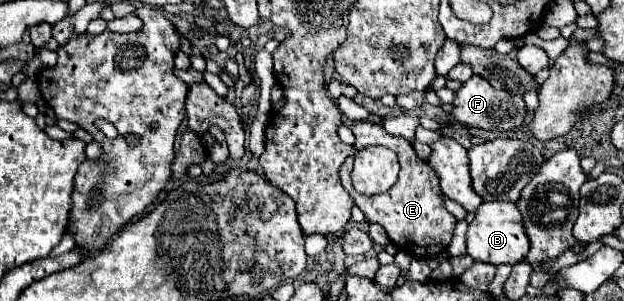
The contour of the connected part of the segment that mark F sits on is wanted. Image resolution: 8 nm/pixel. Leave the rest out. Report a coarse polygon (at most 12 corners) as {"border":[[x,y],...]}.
{"border":[[472,75],[452,115],[470,127],[514,131],[526,123],[520,97]]}

